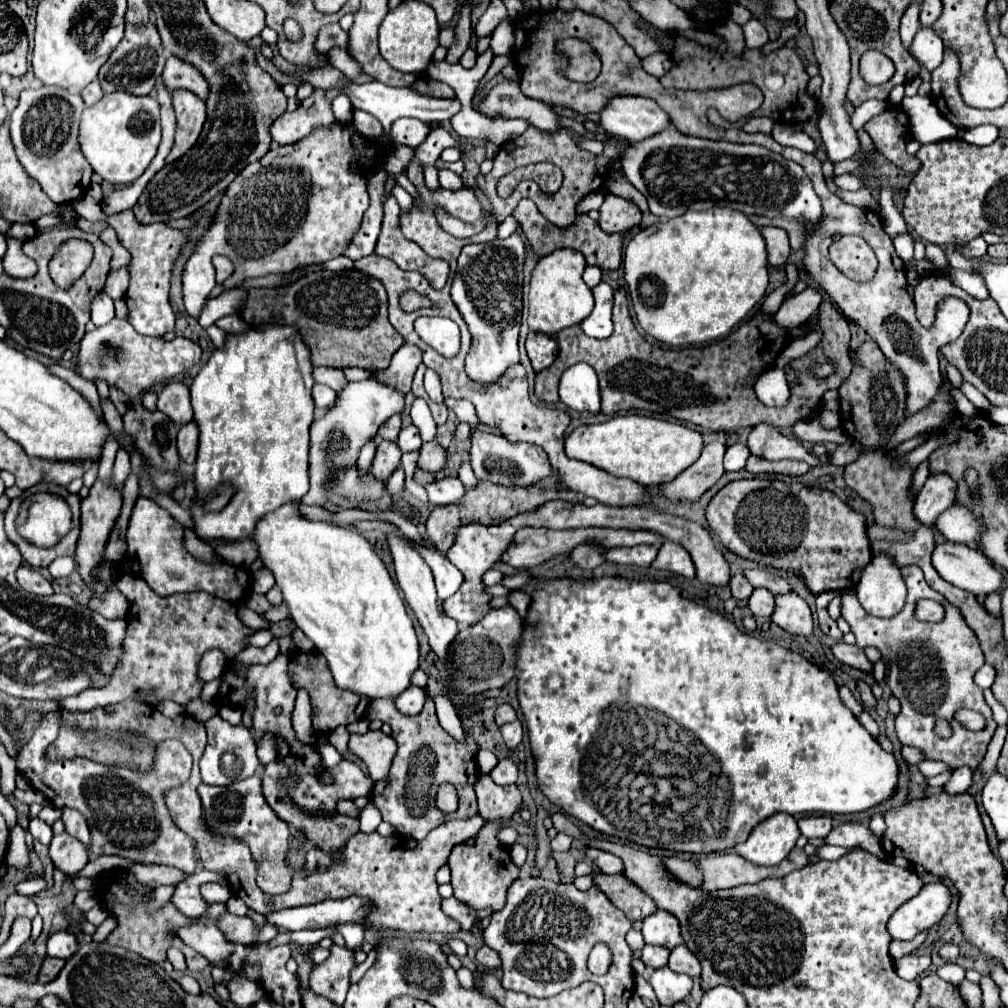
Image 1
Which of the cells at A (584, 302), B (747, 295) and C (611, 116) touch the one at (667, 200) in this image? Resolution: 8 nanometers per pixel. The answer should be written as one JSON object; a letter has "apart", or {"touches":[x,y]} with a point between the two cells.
{"A":"apart","B":{"touches":[706,209]},"C":{"touches":[651,136]}}

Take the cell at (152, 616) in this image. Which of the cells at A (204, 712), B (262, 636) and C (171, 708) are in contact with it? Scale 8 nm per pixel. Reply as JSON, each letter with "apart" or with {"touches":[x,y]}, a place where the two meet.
{"A":{"touches":[191,700]},"B":{"touches":[245,637]},"C":{"touches":[171,700]}}

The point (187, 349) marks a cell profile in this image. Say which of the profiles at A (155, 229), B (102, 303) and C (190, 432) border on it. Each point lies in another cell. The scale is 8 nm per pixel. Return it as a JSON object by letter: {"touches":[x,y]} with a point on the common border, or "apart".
{"A":{"touches":[140,332]},"B":{"touches":[105,324]},"C":"apart"}

